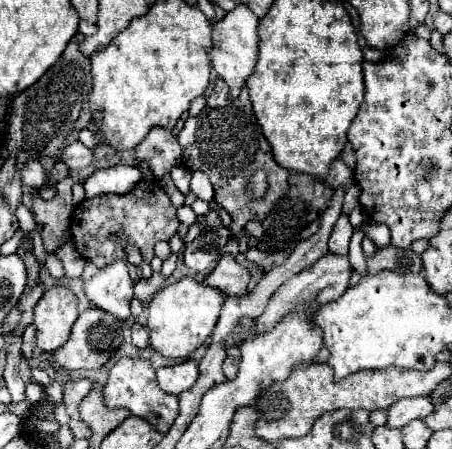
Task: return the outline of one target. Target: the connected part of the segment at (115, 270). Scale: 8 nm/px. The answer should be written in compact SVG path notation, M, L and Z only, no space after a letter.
M114 261L102 269L86 263L82 281L84 293L92 305L112 313L118 319L130 317L130 301L134 293L126 261Z

